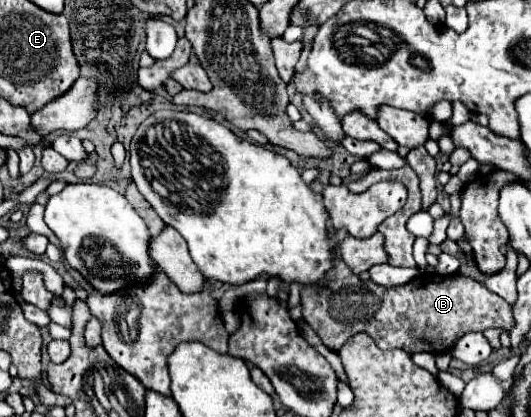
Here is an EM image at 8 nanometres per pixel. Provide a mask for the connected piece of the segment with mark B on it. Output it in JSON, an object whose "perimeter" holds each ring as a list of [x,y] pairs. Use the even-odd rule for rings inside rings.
{"perimeter":[[[333,252],[333,266],[327,272],[327,284],[325,286],[305,286],[301,290],[301,306],[303,306],[303,318],[313,326],[313,330],[321,336],[323,344],[331,350],[339,350],[345,340],[357,332],[367,332],[373,336],[375,344],[379,348],[403,348],[409,354],[415,352],[431,352],[439,354],[445,350],[451,350],[453,344],[467,332],[487,330],[487,328],[505,328],[509,330],[513,326],[513,312],[511,306],[495,292],[491,292],[483,282],[479,282],[473,276],[463,274],[419,274],[415,280],[403,284],[403,286],[379,286],[369,280],[369,290],[365,282],[361,282],[359,276],[355,276],[345,262],[339,258],[339,252]]]}

